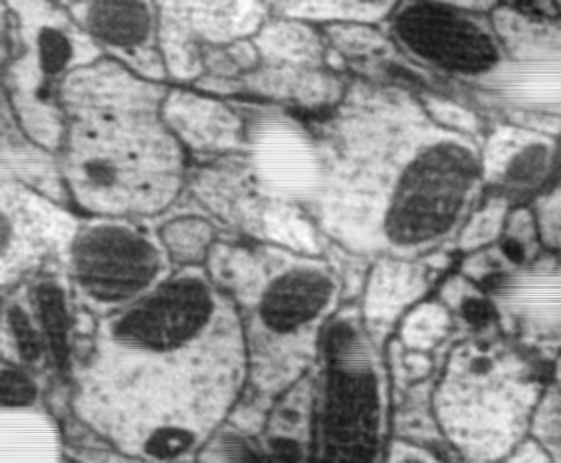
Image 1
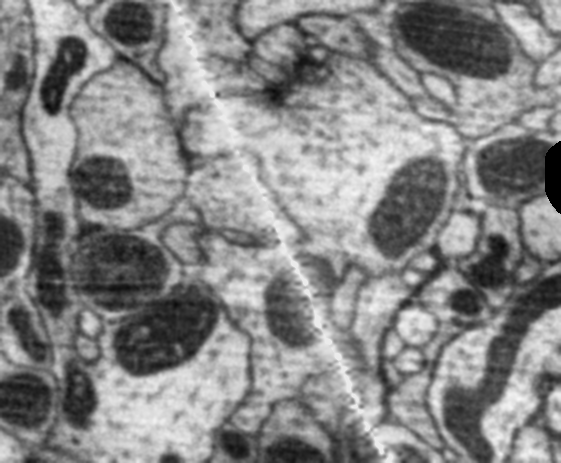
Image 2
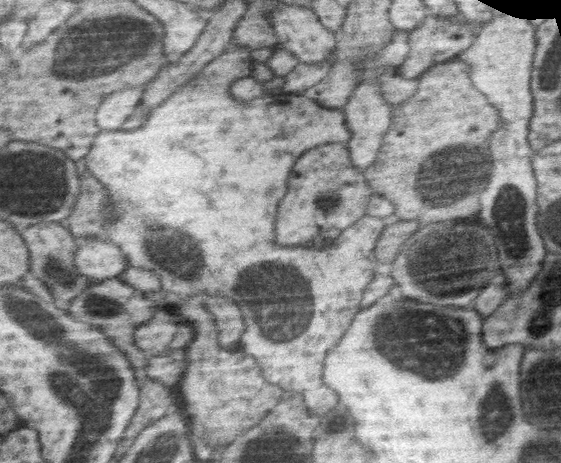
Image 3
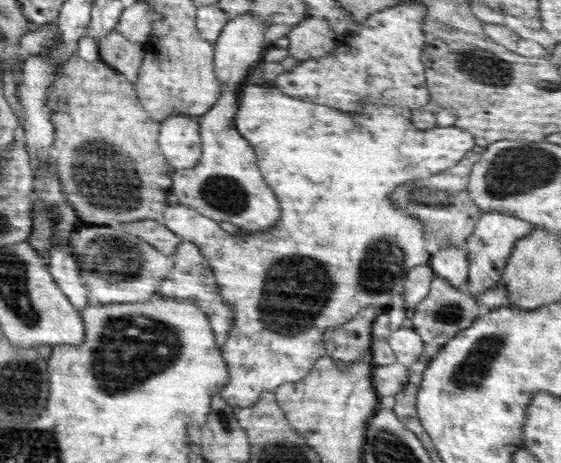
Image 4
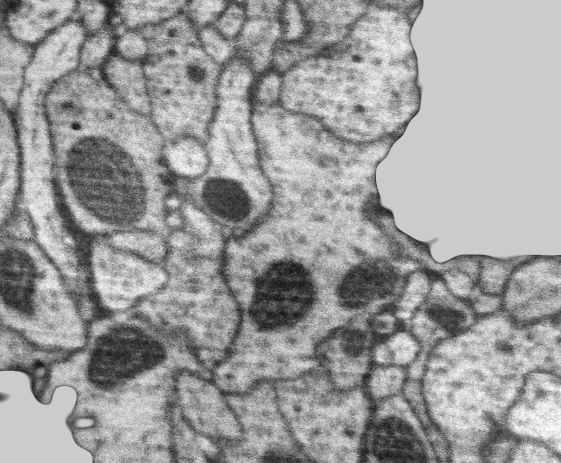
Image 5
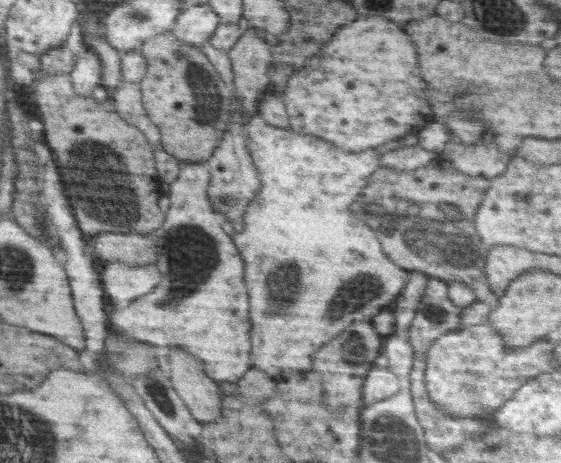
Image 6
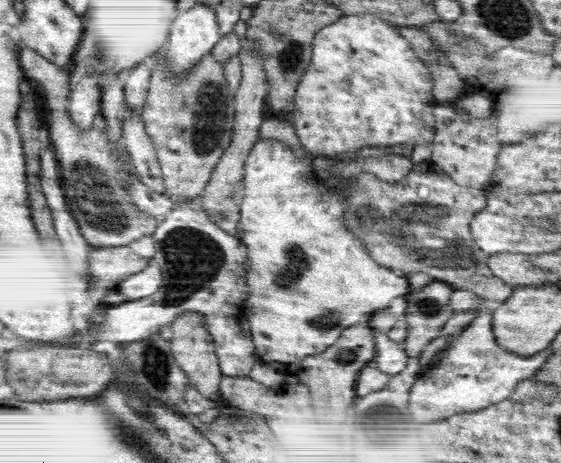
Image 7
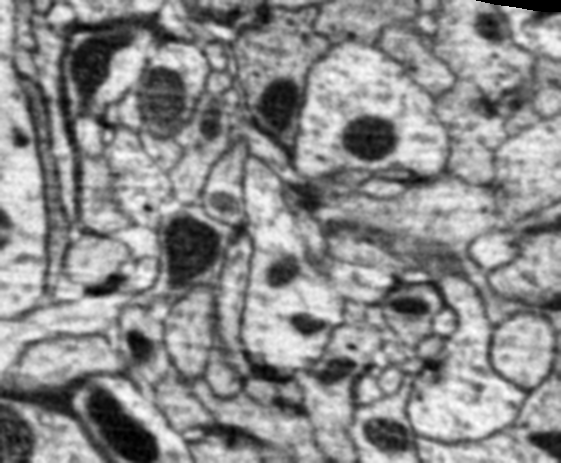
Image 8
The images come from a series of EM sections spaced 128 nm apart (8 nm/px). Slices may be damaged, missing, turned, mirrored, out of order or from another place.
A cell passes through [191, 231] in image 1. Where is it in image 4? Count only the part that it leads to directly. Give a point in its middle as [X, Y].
[153, 232]

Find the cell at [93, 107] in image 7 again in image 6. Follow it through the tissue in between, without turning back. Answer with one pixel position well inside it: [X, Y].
[87, 75]

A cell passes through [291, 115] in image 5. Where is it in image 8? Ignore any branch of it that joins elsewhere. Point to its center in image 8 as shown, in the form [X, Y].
[289, 304]

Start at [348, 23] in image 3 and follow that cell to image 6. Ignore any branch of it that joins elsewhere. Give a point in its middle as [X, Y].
[182, 92]

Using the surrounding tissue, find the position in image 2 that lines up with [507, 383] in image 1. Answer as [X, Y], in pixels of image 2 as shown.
[505, 378]

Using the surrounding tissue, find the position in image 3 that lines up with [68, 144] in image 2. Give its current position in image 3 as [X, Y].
[491, 135]

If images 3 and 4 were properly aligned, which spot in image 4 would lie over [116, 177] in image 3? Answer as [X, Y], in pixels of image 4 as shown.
[438, 162]

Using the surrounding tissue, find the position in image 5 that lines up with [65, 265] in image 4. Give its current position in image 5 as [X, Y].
[69, 275]

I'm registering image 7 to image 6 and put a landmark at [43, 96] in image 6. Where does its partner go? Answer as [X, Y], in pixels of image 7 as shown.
[44, 98]

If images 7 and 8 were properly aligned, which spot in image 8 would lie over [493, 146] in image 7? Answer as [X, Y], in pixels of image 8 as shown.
[507, 140]

